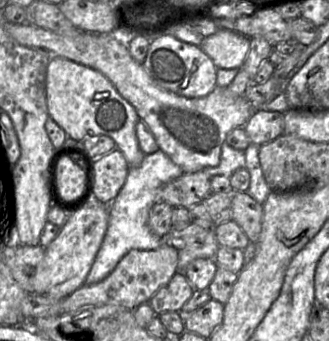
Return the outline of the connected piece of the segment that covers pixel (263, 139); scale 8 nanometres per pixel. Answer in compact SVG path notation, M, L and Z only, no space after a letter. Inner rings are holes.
M257 108L243 128L252 144L263 145L284 134L284 113Z

